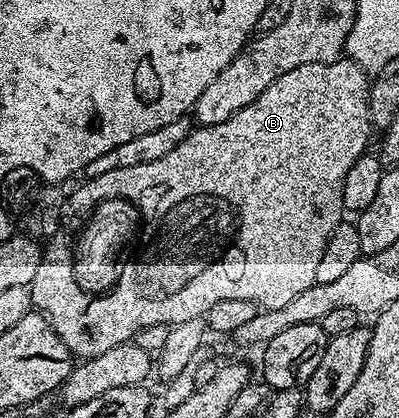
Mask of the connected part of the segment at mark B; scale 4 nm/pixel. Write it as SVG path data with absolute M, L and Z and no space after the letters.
M342 57L333 59L330 63L312 63L311 65L299 65L299 69L291 69L291 73L283 73L251 105L239 109L227 121L219 125L210 127L198 126L189 132L189 136L167 157L159 157L159 161L147 161L147 165L131 165L127 169L111 169L108 173L90 175L78 185L75 193L65 203L65 211L85 211L92 212L93 209L108 199L126 199L140 211L139 240L141 239L141 251L137 251L129 260L123 263L124 274L121 275L117 283L105 294L90 295L83 289L77 287L73 276L73 248L74 240L69 239L69 235L64 229L58 230L44 244L41 252L41 264L39 269L35 269L35 277L29 282L29 298L32 306L42 312L49 323L59 333L63 345L78 360L94 359L99 353L107 353L107 349L115 349L115 345L123 345L138 338L140 331L145 331L149 327L149 319L169 319L173 323L191 321L198 317L204 317L211 309L211 305L219 301L228 299L249 299L257 304L258 308L270 311L271 309L283 309L283 305L288 305L303 289L311 289L311 285L317 282L315 272L319 265L319 260L323 258L323 249L335 233L335 229L343 221L343 181L347 177L347 169L355 165L355 161L360 155L366 154L369 138L375 134L375 128L371 121L369 112L369 84L370 76L353 59Z

